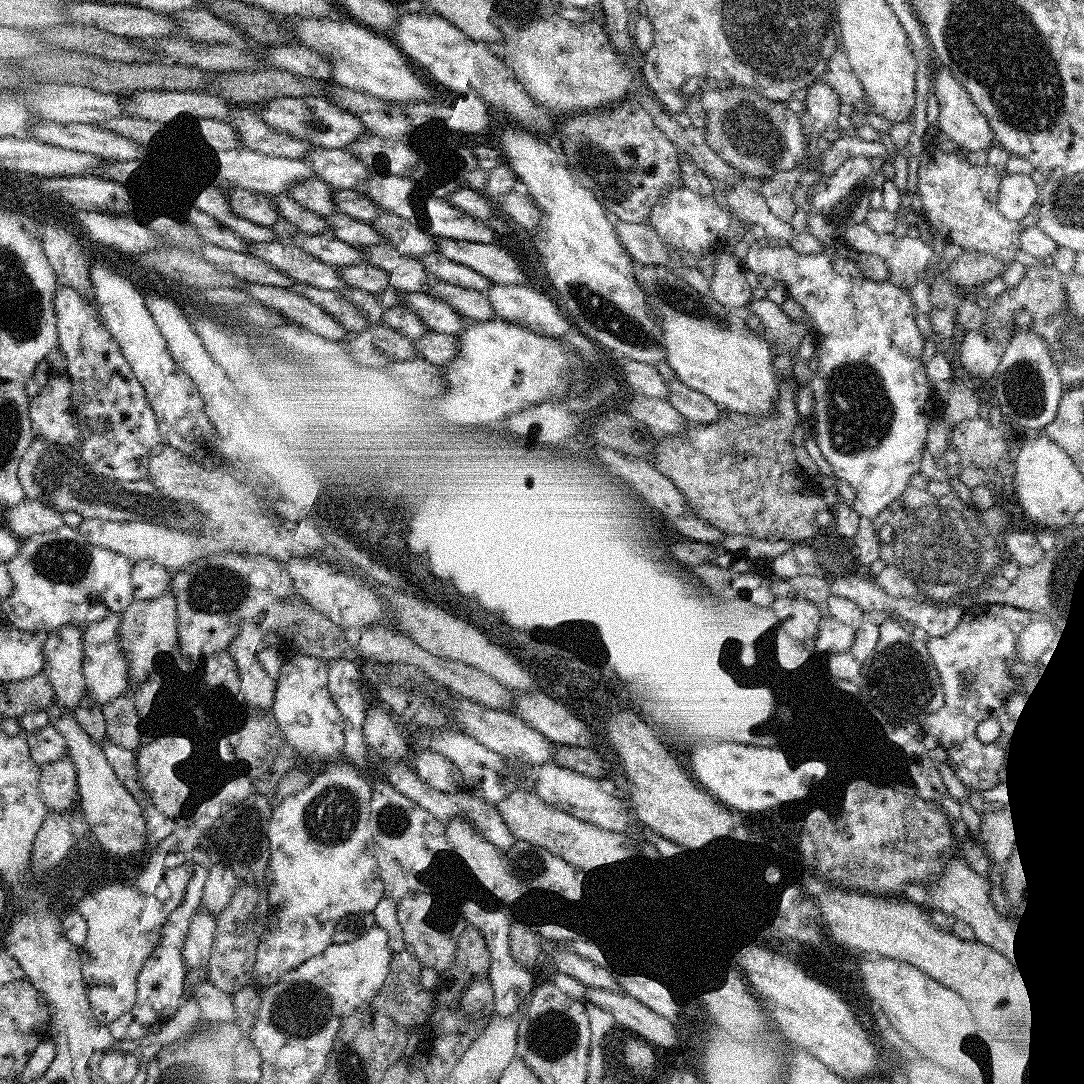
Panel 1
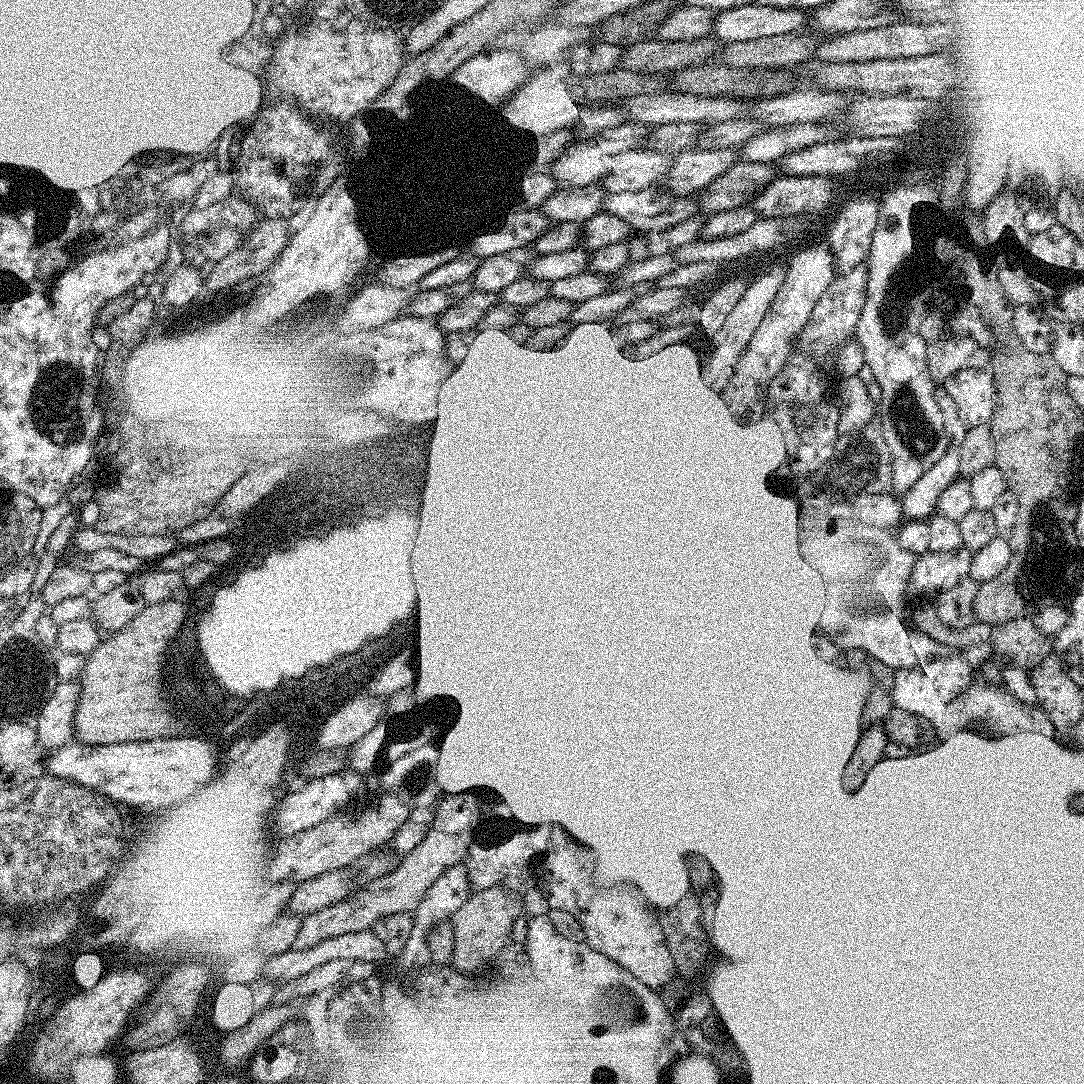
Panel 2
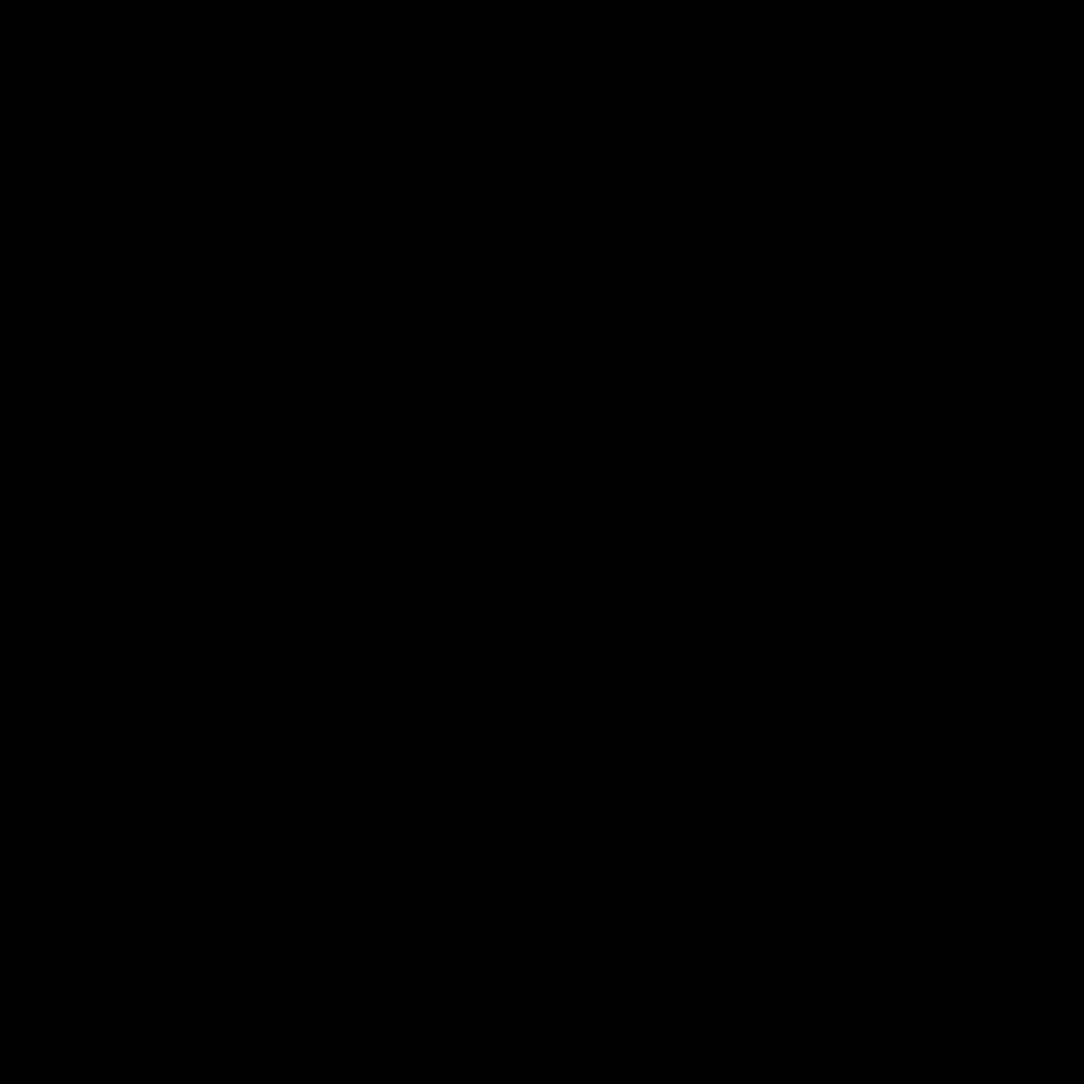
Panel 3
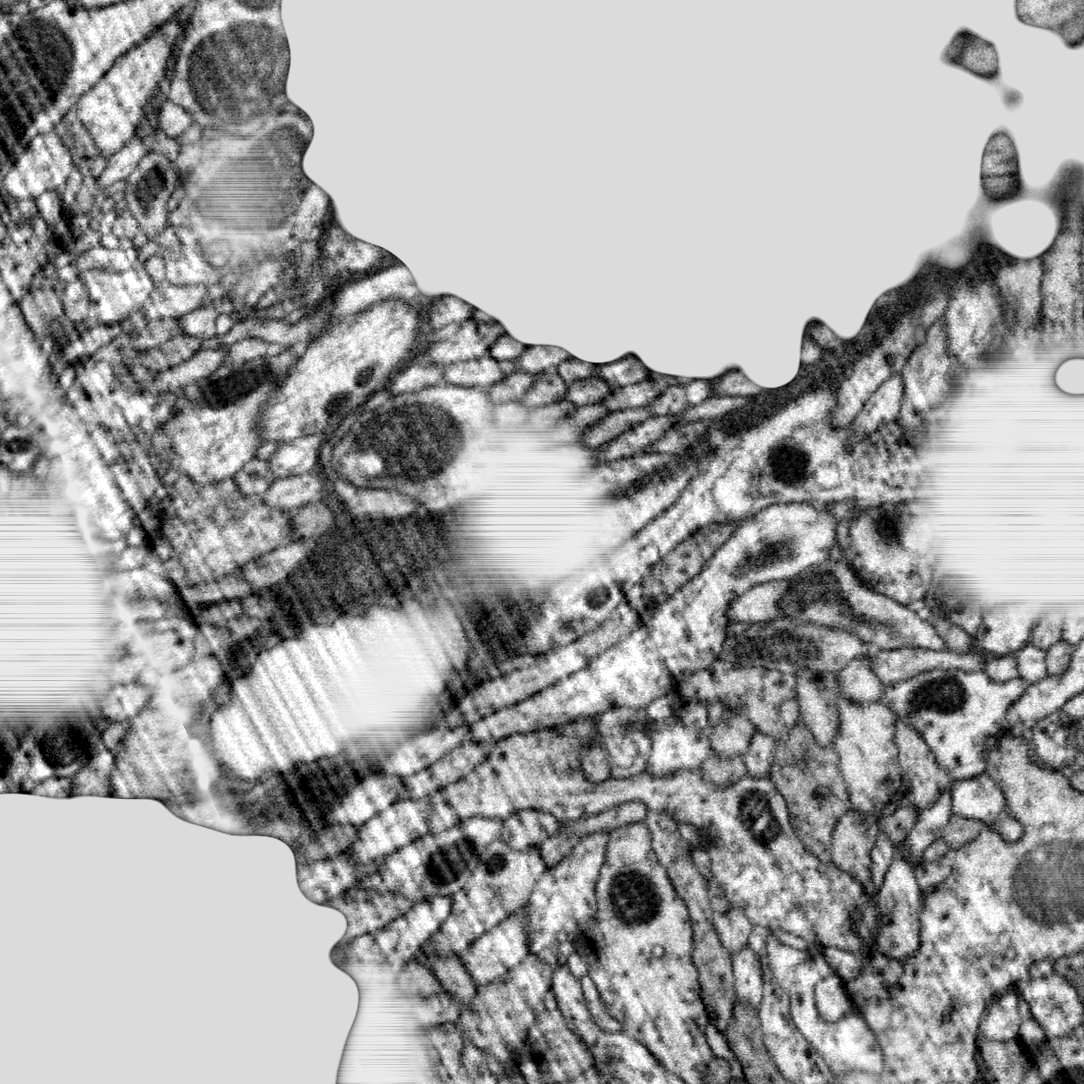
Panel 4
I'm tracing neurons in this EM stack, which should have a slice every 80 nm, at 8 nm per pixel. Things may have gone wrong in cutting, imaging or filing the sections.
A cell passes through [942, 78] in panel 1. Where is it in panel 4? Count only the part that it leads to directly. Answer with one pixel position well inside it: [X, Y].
[45, 165]

